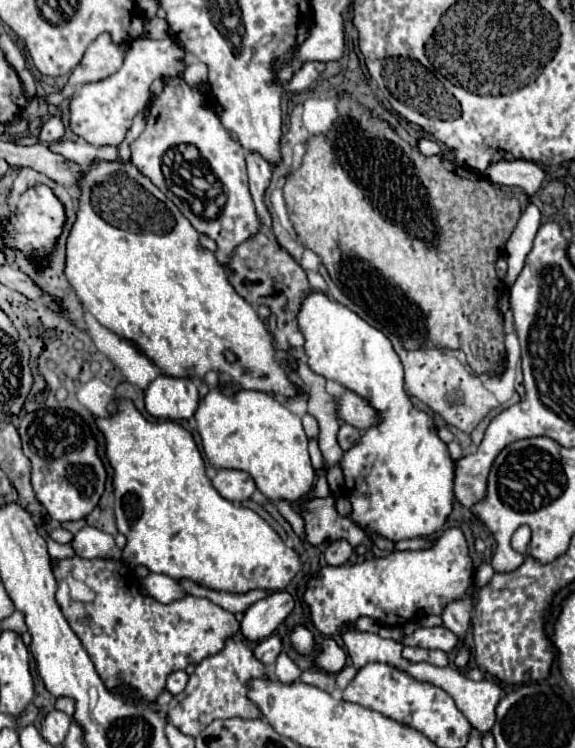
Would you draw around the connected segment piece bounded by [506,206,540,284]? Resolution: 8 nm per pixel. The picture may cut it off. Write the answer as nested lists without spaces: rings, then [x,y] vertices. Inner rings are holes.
[[[528,206],[518,222],[518,226],[514,228],[512,236],[506,242],[506,262],[508,262],[508,274],[506,274],[506,282],[514,282],[516,276],[520,274],[522,266],[524,266],[524,258],[526,254],[532,250],[532,240],[538,232],[540,226],[540,210],[536,206]]]

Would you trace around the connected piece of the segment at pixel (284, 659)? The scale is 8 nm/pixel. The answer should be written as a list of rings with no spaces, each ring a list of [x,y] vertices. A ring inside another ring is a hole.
[[[282,652],[276,660],[276,680],[282,682],[282,684],[292,684],[292,682],[298,682],[300,680],[300,668],[286,656],[286,652]]]

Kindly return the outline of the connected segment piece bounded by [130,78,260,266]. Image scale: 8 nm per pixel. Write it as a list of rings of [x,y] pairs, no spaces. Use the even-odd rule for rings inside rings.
[[[170,78],[166,80],[166,88],[160,96],[156,96],[148,108],[148,126],[146,130],[130,144],[130,160],[136,164],[136,168],[148,176],[166,196],[172,200],[180,212],[192,222],[192,226],[200,232],[212,238],[218,244],[218,262],[222,266],[228,266],[228,256],[232,256],[232,248],[236,244],[244,244],[248,236],[254,236],[260,232],[256,208],[252,202],[252,196],[248,192],[248,176],[246,176],[246,150],[238,144],[236,138],[222,126],[218,114],[212,108],[212,102],[206,98],[202,90],[190,88],[182,78]],[[180,144],[196,146],[200,158],[210,166],[212,176],[220,182],[224,196],[174,196],[174,192],[166,186],[164,174],[162,174],[162,156]],[[194,198],[204,206],[218,204],[216,218],[204,218],[194,208]],[[222,220],[232,220],[232,226],[226,230]]]

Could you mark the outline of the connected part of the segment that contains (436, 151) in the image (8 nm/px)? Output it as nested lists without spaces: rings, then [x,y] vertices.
[[[422,138],[418,142],[418,150],[426,156],[442,156],[444,154],[444,148],[440,144],[436,144],[434,140],[428,140],[428,138]]]

